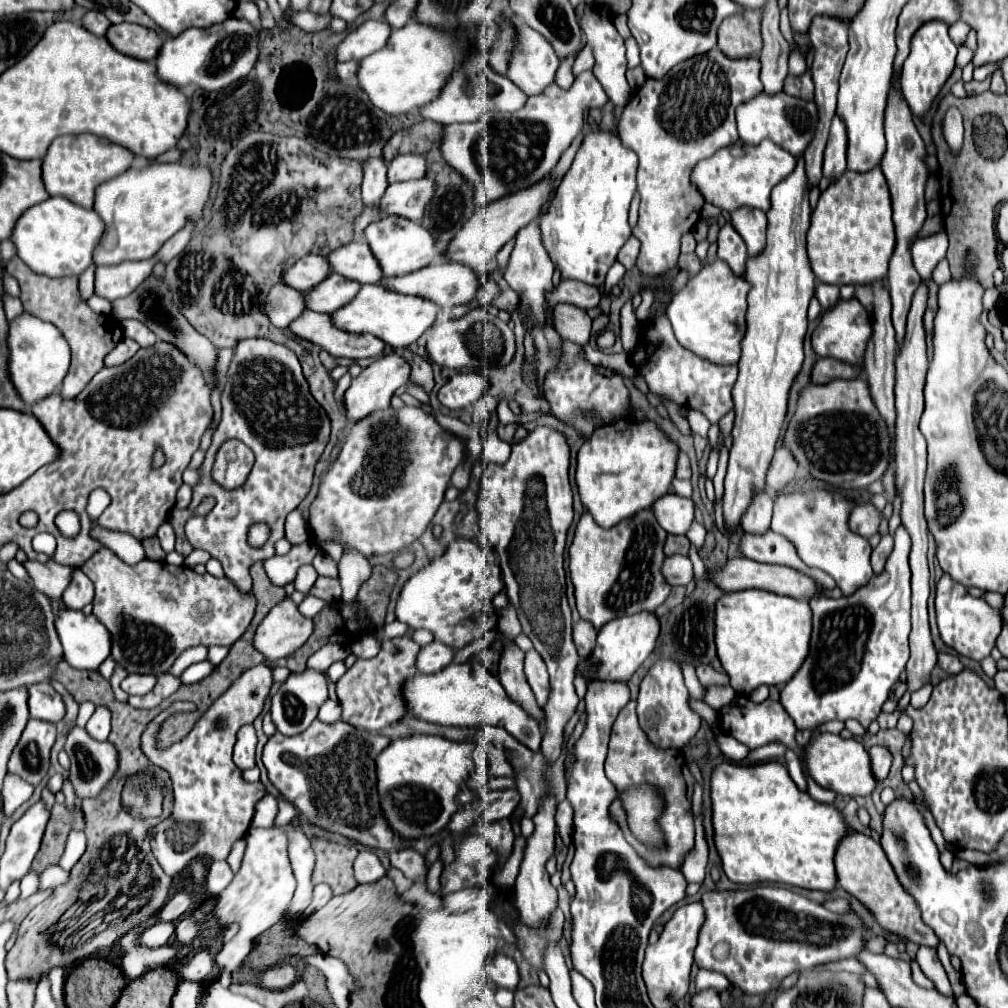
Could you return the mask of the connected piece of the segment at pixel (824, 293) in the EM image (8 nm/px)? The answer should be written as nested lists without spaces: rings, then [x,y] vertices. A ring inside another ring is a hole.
[[[817,284],[815,298],[819,300],[821,308],[827,310],[827,308],[831,308],[839,300],[839,288],[837,286],[829,286],[829,284]]]

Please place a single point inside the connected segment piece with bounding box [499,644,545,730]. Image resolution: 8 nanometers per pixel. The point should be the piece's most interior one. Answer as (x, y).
(511, 675)

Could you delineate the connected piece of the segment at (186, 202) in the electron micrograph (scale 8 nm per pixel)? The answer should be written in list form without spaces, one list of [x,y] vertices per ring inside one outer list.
[[[181,162],[129,168],[125,174],[103,182],[95,190],[93,210],[105,222],[105,232],[95,246],[95,266],[113,266],[125,260],[149,260],[157,250],[179,232],[187,218],[199,220],[209,198],[211,174],[205,166],[183,166]]]

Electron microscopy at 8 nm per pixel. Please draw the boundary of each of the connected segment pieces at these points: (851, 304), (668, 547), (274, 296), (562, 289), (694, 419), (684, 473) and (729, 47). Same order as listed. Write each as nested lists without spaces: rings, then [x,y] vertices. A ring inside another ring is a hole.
[[[857,298],[839,300],[831,310],[821,316],[821,324],[811,334],[811,346],[817,356],[823,358],[837,358],[841,362],[849,362],[851,366],[859,366],[865,356],[865,346],[869,342],[869,334],[873,332],[869,322],[869,312]]]
[[[669,534],[667,536],[667,540],[665,540],[665,556],[673,556],[673,554],[687,554],[687,550],[689,550],[689,540],[687,540],[687,536],[673,536],[673,534]]]
[[[285,284],[273,286],[269,292],[269,302],[265,302],[265,314],[277,328],[289,326],[305,310],[305,298],[299,290]]]
[[[571,278],[559,282],[559,286],[555,286],[553,292],[549,294],[549,306],[557,302],[569,302],[573,306],[587,310],[587,308],[597,308],[599,300],[601,300],[601,292],[595,286],[589,286]]]
[[[689,409],[687,419],[694,434],[698,434],[704,438],[708,437],[710,422],[701,412]]]
[[[679,450],[679,460],[677,460],[677,470],[675,470],[675,476],[681,478],[681,480],[687,480],[691,478],[691,468],[689,468],[689,458],[683,450]]]
[[[753,10],[731,16],[717,30],[717,46],[727,58],[745,58],[761,50],[761,18],[753,18]]]

